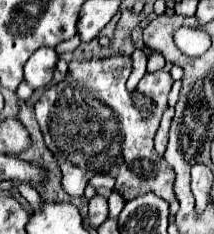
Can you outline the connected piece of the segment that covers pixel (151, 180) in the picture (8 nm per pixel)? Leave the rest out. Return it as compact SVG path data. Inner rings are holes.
M124 54L108 56L108 58L92 58L92 60L72 60L68 74L62 82L50 86L42 98L36 104L36 118L40 124L40 130L44 134L44 142L48 150L54 154L58 160L60 172L62 172L62 188L70 196L82 196L88 180L94 174L110 174L116 178L116 184L120 186L120 196L124 200L138 198L142 194L154 192L160 198L174 198L174 170L168 168L166 160L160 158L154 150L154 136L160 126L160 118L166 108L168 108L168 94L172 88L172 78L170 73L159 70L154 73L147 73L143 78L143 91L147 91L147 96L152 100L153 106L150 112L140 112L134 106L134 96L130 90L126 90L126 80L130 76L132 60ZM92 102L104 102L106 114L94 114Z

